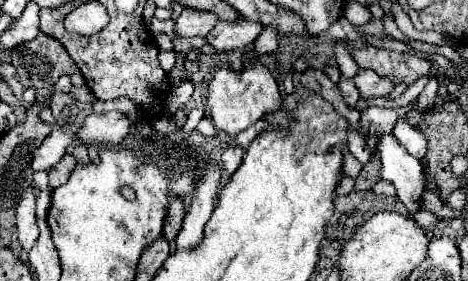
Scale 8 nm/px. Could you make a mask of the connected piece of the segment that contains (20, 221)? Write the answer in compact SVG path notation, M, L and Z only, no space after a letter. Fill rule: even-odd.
M26 188L20 196L20 202L16 206L16 228L18 228L18 242L24 250L30 250L38 238L38 226L36 226L36 196L34 188Z

